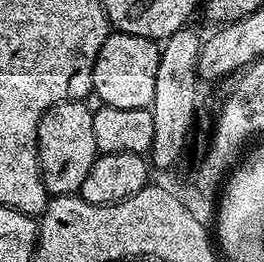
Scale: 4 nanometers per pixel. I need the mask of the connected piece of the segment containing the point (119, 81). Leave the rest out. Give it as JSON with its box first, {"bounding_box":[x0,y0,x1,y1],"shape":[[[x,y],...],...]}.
{"bounding_box":[92,32,161,108],"shape":[[[109,32],[106,43],[102,43],[102,51],[98,51],[98,59],[94,63],[92,93],[100,96],[99,100],[110,107],[149,108],[154,99],[160,53],[161,46],[149,37]]]}

